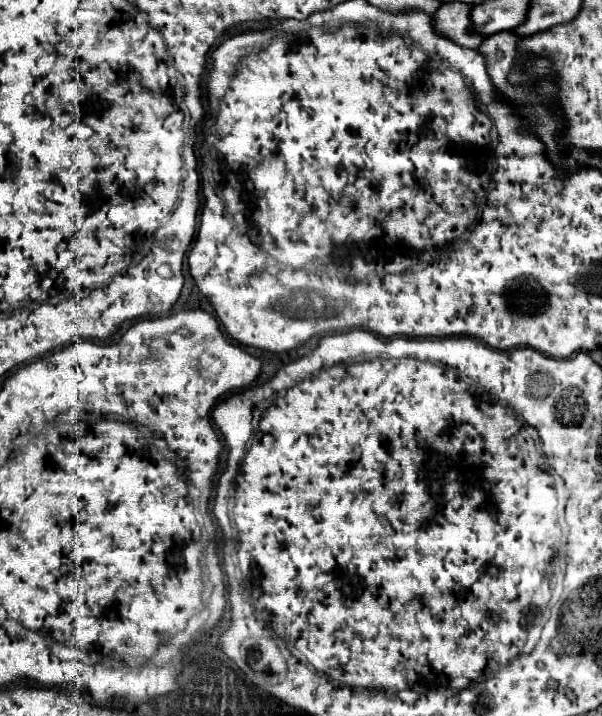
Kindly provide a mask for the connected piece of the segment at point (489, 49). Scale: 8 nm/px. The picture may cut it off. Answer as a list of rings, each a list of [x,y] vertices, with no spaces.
[[[498,32],[496,36],[488,36],[488,38],[482,40],[482,44],[480,44],[478,50],[480,50],[480,54],[486,58],[488,76],[490,76],[490,80],[492,80],[494,88],[508,84],[510,68],[512,68],[512,64],[516,62],[516,56],[518,56],[518,48],[516,48],[518,42],[520,42],[520,38],[518,38],[514,32]]]

